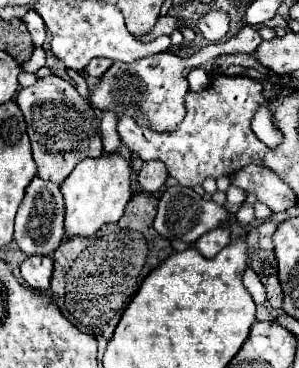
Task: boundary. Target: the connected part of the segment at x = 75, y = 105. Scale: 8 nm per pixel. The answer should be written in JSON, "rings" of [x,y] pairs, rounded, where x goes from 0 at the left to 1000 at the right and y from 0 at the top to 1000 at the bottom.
{"rings":[[[161,204],[147,215],[127,215],[107,236],[67,242],[54,280],[80,307],[94,367],[107,383],[114,438],[127,448],[127,476],[140,486],[207,497],[234,476],[247,448],[268,443],[268,432],[334,427],[348,416],[341,378],[328,361],[328,329],[321,329],[321,361],[308,345],[321,302],[281,264],[268,264],[268,253],[234,220],[194,204]]]}

